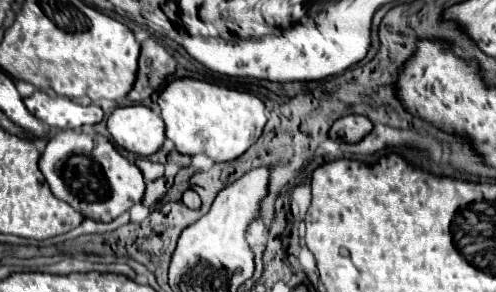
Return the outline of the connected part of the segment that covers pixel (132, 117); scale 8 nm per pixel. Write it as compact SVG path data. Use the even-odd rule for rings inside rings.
M143 105L115 109L107 121L107 129L119 147L141 157L157 153L165 141L165 123L161 115Z

